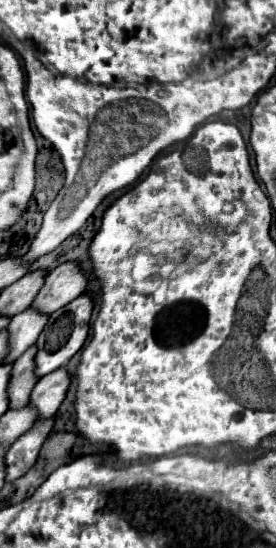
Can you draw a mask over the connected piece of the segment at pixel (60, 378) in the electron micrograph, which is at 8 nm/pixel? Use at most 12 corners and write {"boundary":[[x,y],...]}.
{"boundary":[[64,366],[40,378],[30,396],[38,418],[54,416],[70,388]]}

